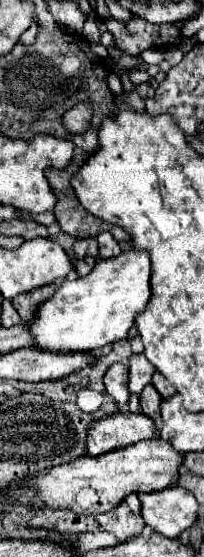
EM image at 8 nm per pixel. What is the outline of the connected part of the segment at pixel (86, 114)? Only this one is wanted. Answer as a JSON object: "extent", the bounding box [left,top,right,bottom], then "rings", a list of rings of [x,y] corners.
{"extent":[64,104,92,134],"rings":[[[76,104],[72,110],[64,114],[64,126],[72,134],[82,134],[90,126],[90,118],[92,118],[92,108],[88,104]]]}

